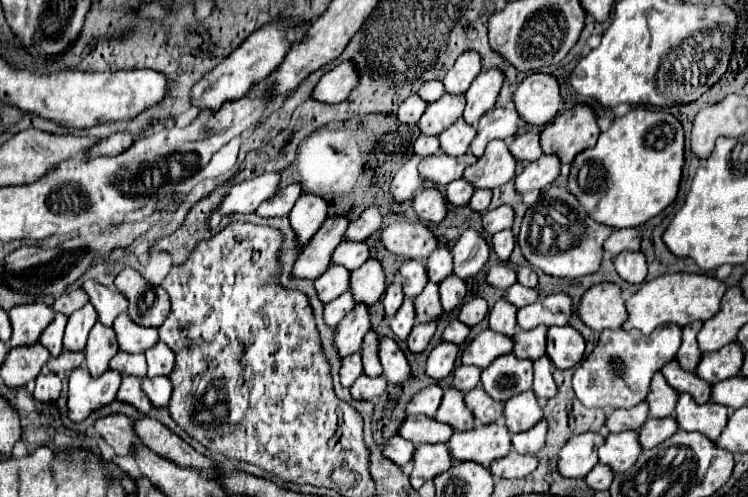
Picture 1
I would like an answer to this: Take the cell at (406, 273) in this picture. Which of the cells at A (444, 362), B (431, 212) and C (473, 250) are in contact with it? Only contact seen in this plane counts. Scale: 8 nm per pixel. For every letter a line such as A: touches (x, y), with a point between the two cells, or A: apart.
A: apart
B: apart
C: apart

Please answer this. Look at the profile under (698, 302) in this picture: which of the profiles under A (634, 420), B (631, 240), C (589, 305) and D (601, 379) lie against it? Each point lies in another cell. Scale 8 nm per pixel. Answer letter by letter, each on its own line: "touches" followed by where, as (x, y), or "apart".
A: apart
B: apart
C: touches (627, 312)
D: touches (653, 331)

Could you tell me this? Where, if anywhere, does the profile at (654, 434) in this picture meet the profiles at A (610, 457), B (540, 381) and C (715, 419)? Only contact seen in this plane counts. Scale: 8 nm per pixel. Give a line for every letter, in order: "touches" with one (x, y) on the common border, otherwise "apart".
A: touches (639, 441)
B: apart
C: touches (676, 422)

